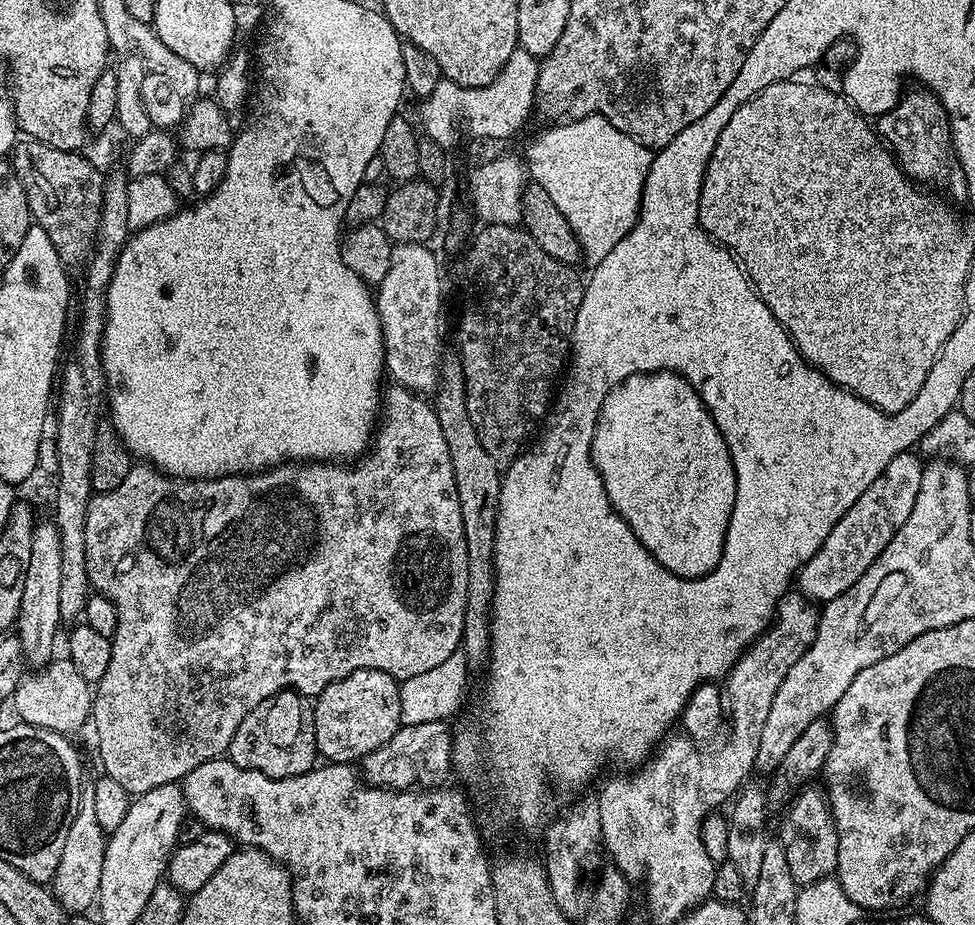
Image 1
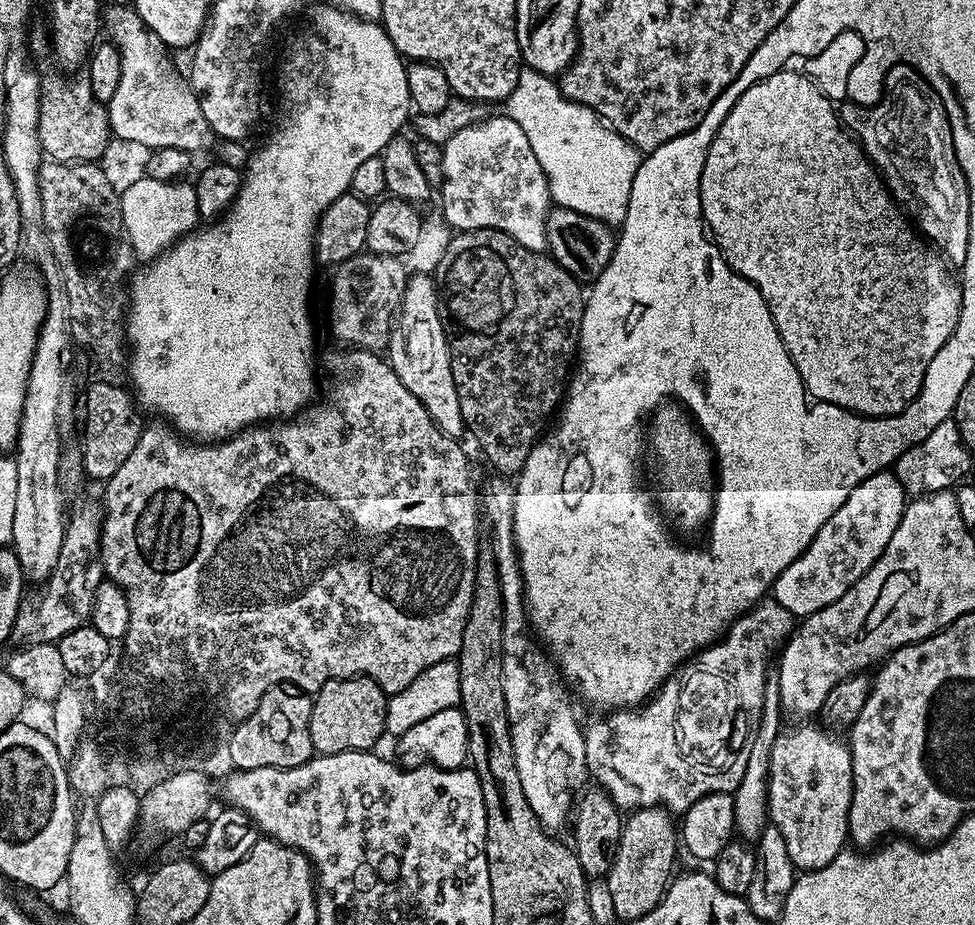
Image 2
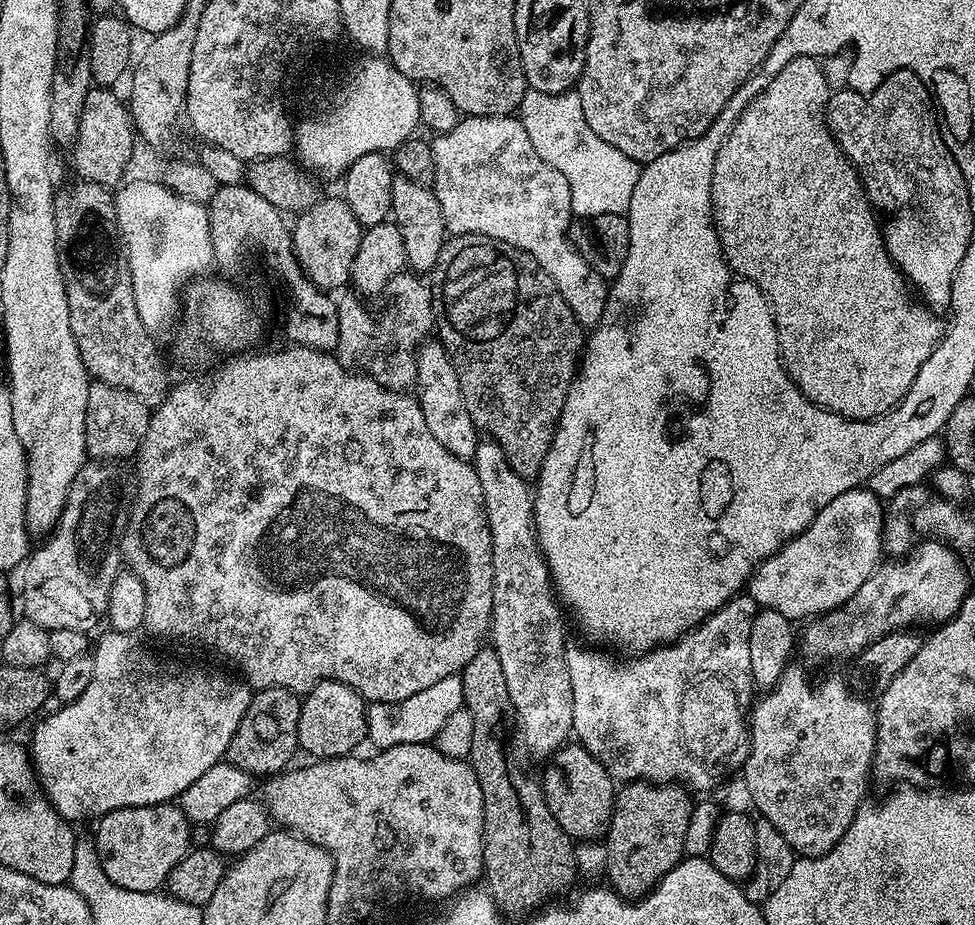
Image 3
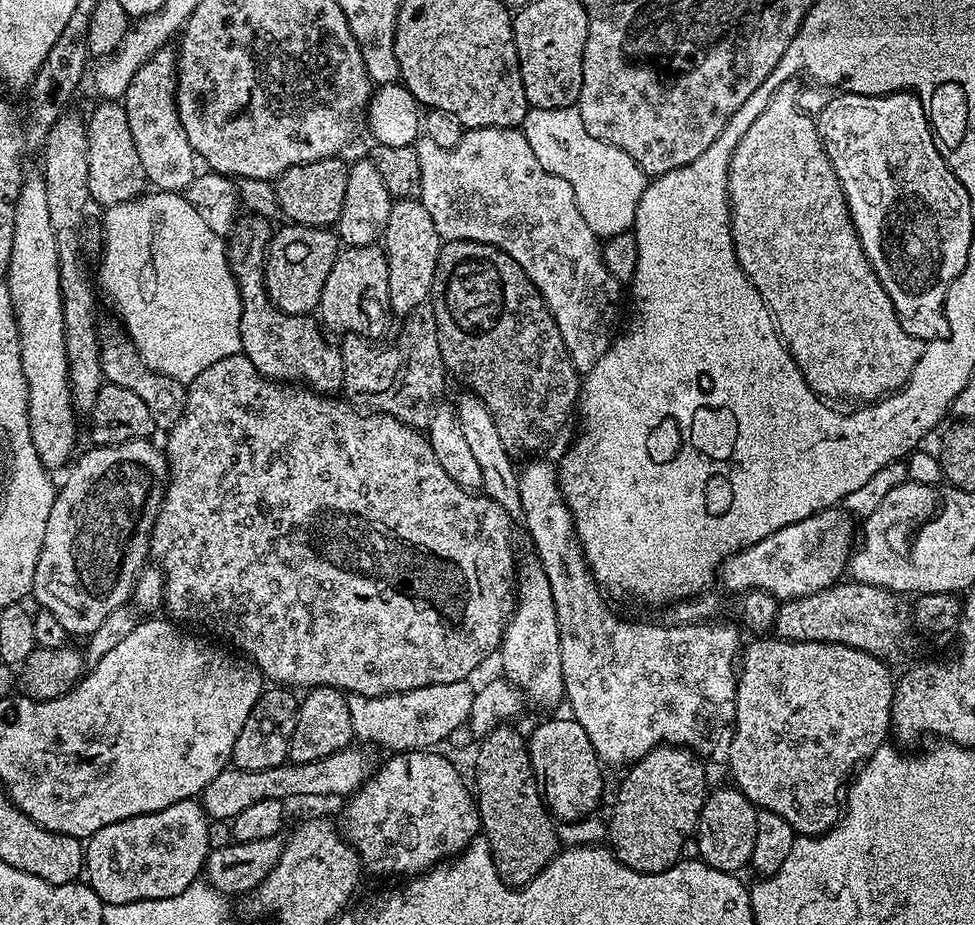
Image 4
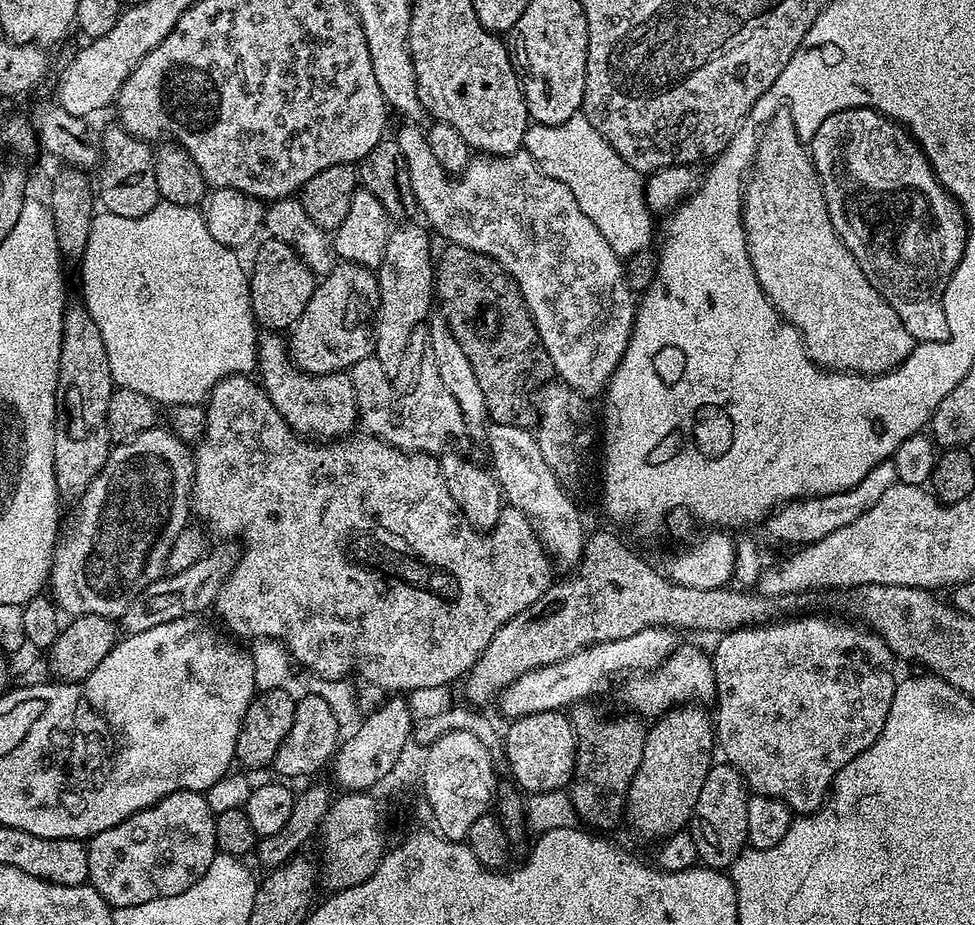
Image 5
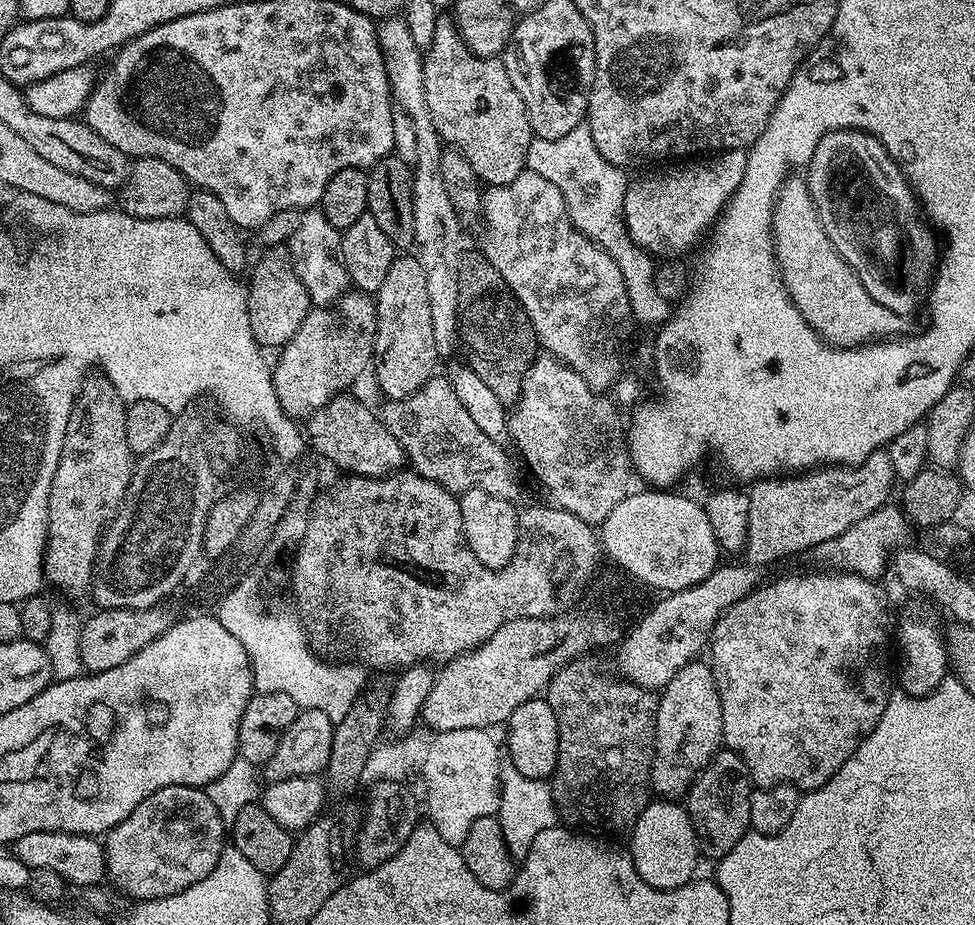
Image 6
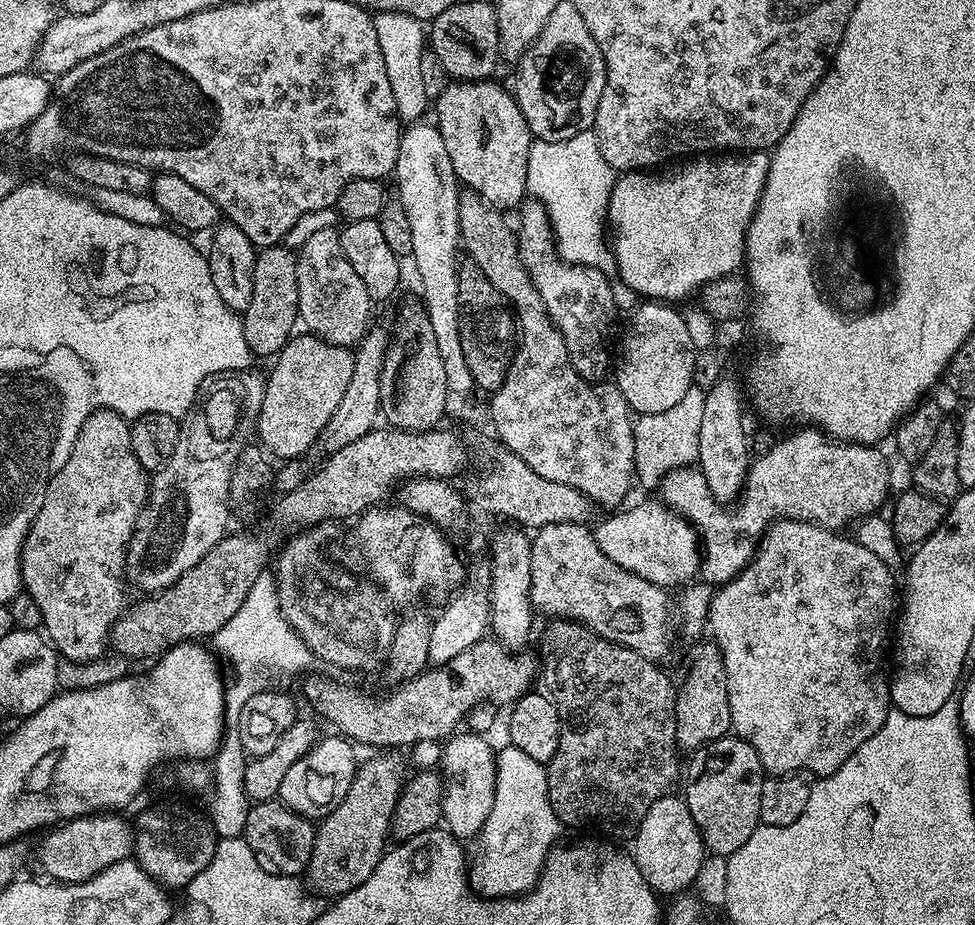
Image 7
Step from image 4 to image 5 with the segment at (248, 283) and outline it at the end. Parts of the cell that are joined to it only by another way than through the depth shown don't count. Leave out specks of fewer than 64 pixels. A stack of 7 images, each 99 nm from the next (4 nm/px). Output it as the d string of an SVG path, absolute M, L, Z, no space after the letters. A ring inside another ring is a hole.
M268 330L256 342L256 362L258 373L260 372L258 380L264 391L268 393L270 402L274 402L278 414L282 414L282 418L286 418L288 425L298 435L313 442L336 442L347 437L353 431L351 428L357 427L358 424L356 395L354 394L354 382L351 375L347 371L342 371L322 374L321 376L311 376L310 373L304 372L293 364L289 341L285 337L283 340L280 336L283 335L279 331Z

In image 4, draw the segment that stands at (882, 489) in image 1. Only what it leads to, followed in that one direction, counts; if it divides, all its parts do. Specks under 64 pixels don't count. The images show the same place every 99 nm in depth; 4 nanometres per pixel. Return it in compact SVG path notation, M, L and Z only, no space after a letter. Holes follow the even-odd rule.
M837 506L816 512L810 518L802 518L802 522L782 526L782 530L762 538L762 542L754 542L754 546L728 557L720 565L719 583L724 583L737 594L757 588L778 602L826 590L831 584L837 583L849 567L854 541L858 536L857 525L852 523L853 517L843 507Z

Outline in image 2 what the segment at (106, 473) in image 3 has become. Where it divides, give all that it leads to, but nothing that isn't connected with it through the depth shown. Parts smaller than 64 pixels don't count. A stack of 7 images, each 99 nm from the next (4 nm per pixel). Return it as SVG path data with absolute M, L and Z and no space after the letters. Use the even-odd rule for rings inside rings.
M99 499L84 500L76 509L71 509L64 526L62 538L62 554L58 554L58 562L48 579L43 581L37 596L25 595L14 622L11 643L16 646L30 644L55 644L70 630L78 630L83 624L89 623L91 607L94 603L95 588L105 579L104 567L100 561L100 527L104 521L104 506Z

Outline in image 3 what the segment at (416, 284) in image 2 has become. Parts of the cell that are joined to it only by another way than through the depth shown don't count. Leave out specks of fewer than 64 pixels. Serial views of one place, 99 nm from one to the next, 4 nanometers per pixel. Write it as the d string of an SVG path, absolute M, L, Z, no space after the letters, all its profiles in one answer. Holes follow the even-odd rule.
M428 338L415 349L414 355L416 357L414 395L420 401L422 418L426 418L426 427L430 429L430 434L434 434L439 445L450 450L450 454L454 454L454 458L472 461L476 457L476 447L479 446L481 437L476 427L472 425L470 414L466 414L466 402L462 402L458 374L454 374L454 366L448 361L446 350L440 345L439 339Z

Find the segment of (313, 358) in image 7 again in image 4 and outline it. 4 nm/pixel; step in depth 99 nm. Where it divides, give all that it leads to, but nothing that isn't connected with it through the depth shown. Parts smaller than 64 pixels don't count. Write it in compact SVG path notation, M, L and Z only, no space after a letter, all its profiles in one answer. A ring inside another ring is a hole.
M379 243L358 246L348 246L336 257L334 266L330 266L330 275L326 278L326 286L322 286L322 298L318 309L318 320L329 333L340 332L339 334L359 334L367 336L369 340L376 342L388 328L388 283L390 282L390 270L388 259L383 247Z

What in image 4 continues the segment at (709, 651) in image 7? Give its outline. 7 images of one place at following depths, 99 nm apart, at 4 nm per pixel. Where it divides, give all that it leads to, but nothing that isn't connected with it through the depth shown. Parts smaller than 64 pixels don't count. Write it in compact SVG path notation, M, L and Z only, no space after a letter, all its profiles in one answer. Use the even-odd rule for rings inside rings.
M660 745L627 769L628 774L616 792L612 816L608 818L608 838L616 857L635 872L660 873L662 870L672 868L679 863L684 845L695 833L704 799L708 797L710 791L704 764L695 754L695 751L687 747Z

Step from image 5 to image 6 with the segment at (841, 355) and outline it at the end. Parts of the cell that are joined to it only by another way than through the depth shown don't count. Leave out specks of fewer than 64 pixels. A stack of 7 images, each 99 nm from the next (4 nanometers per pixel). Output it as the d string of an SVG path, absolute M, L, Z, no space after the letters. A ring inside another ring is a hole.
M803 179L784 181L772 212L772 238L788 296L824 341L837 348L859 348L903 337L909 331L909 321L874 302L855 270L840 257L822 226L816 203Z

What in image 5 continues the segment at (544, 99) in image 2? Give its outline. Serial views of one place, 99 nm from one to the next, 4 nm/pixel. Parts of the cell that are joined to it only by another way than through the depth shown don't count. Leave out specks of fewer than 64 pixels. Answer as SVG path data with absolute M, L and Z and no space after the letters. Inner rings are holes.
M578 114L558 126L529 123L522 148L531 154L537 166L550 178L558 178L558 182L570 186L570 194L574 194L582 214L586 214L586 218L590 218L590 222L598 226L602 238L610 242L617 256L627 258L639 252L649 251L653 247L651 244L654 244L654 236L652 240L654 216L644 203L645 177L638 170L634 170L630 162L626 162L616 153L614 146L610 146L610 142L606 142L606 138L602 138L602 134L594 130L594 126L590 126L590 122L583 114Z

